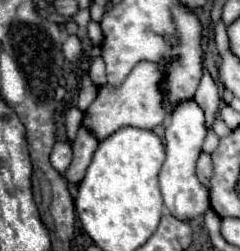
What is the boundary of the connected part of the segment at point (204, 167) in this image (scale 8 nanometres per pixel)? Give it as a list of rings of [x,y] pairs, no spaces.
[[[200,154],[198,162],[196,162],[196,178],[198,178],[204,186],[208,186],[210,176],[212,176],[212,160],[210,160],[208,154]]]

